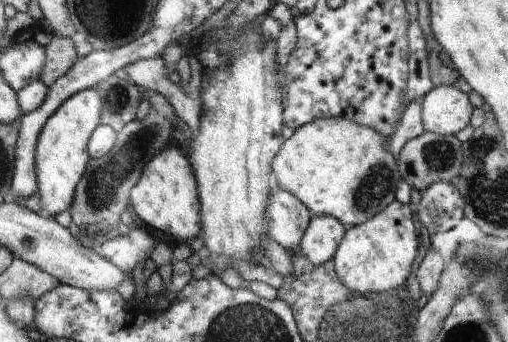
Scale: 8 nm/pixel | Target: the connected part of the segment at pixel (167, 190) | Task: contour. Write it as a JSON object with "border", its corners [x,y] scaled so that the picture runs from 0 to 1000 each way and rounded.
{"border":[[[343,424],[291,474],[272,535],[256,556],[256,591],[281,655],[337,684],[354,713],[374,713],[398,673],[386,503],[372,465]]]}

